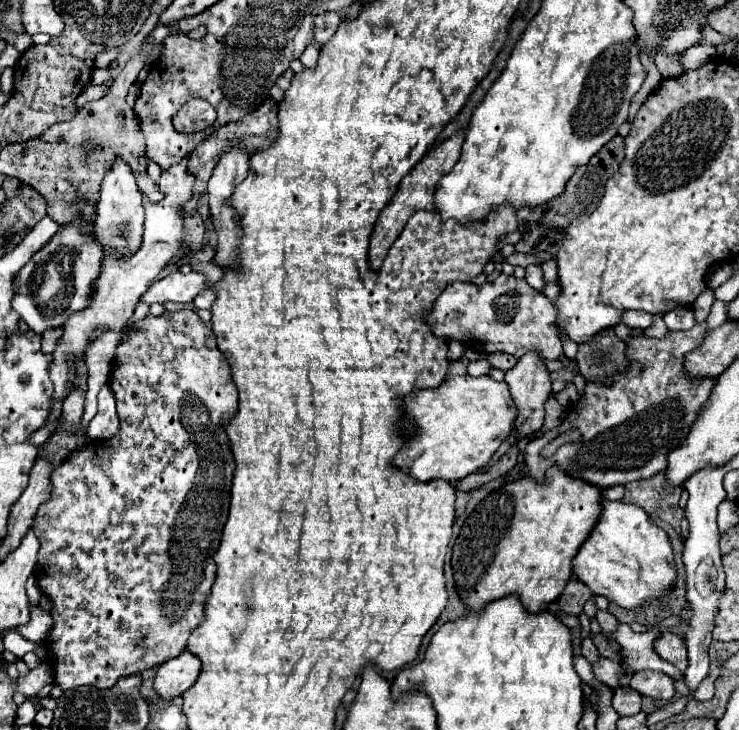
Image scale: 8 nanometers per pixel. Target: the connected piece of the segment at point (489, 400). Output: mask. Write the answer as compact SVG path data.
M489 375L449 377L437 389L413 391L413 395L407 395L403 403L405 403L405 423L409 423L409 427L413 427L415 433L413 439L409 439L405 447L401 447L397 459L393 459L393 467L401 467L401 471L407 471L407 475L423 483L429 479L459 481L475 473L479 467L485 467L493 457L493 453L499 449L499 445L507 441L513 429L513 419L517 417L517 409L509 395L509 387L505 383L497 383Z

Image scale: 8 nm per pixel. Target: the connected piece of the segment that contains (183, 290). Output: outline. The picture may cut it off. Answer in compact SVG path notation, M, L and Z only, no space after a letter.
M171 273L155 283L141 295L139 301L153 305L153 303L187 303L185 295L197 295L201 289L205 289L205 275L203 273Z

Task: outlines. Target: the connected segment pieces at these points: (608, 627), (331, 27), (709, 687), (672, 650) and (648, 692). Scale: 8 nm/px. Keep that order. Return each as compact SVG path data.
M597 611L597 613L595 613L595 619L597 619L597 623L601 625L601 629L603 629L603 633L605 633L607 637L611 637L613 629L615 629L617 623L619 623L609 611Z
M321 13L315 17L315 43L319 45L319 49L331 39L331 35L335 35L339 23L339 13Z
M711 673L711 675L699 685L697 693L693 693L691 697L693 697L693 699L711 699L711 697L713 697L713 681L715 681L715 675Z
M663 633L655 641L655 651L659 653L661 659L673 663L681 673L685 673L685 667L687 667L687 647L685 647L683 637L679 637L675 633Z
M649 669L635 671L629 681L629 687L645 697L661 701L669 701L675 695L673 679L661 671L649 671Z

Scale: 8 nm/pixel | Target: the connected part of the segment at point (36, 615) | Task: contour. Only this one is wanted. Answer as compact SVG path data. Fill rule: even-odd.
M31 607L31 623L23 625L19 629L19 633L25 639L41 645L49 637L51 627L53 627L53 617L49 613L45 613L45 609L41 609L41 607Z

